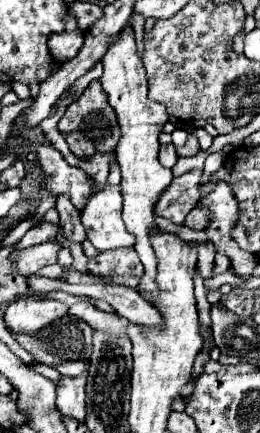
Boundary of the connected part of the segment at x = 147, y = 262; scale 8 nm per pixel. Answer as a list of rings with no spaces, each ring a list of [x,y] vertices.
[[[124,27],[118,43],[114,43],[114,47],[108,47],[106,55],[102,57],[102,65],[104,65],[104,75],[102,75],[100,83],[108,95],[108,103],[116,109],[120,131],[122,131],[122,137],[120,137],[116,151],[114,151],[120,171],[122,171],[122,183],[120,183],[122,199],[124,199],[122,217],[124,217],[128,231],[136,237],[134,249],[140,255],[140,261],[144,265],[144,275],[142,275],[140,283],[136,285],[136,289],[146,301],[154,303],[154,299],[160,293],[156,287],[156,255],[150,245],[150,237],[158,229],[154,207],[156,207],[156,201],[160,199],[160,195],[164,193],[164,189],[174,179],[172,171],[162,167],[158,161],[158,149],[160,149],[158,135],[160,135],[164,123],[168,121],[168,113],[162,103],[148,99],[146,71],[144,71],[142,59],[136,53],[134,31],[130,27]]]

